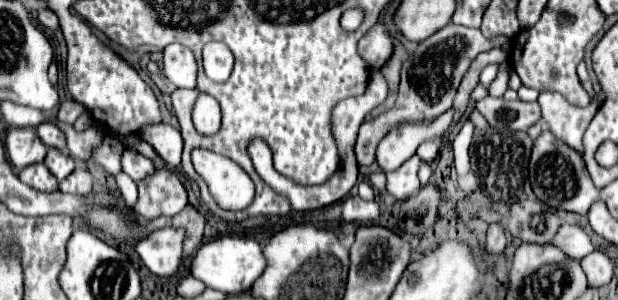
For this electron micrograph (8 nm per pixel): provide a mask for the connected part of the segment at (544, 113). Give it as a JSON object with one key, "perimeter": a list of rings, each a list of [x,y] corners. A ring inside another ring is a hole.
{"perimeter":[[[541,92],[537,98],[541,106],[541,118],[549,132],[569,148],[583,154],[583,134],[597,114],[601,100],[593,98],[589,106],[571,106],[559,92]]]}

